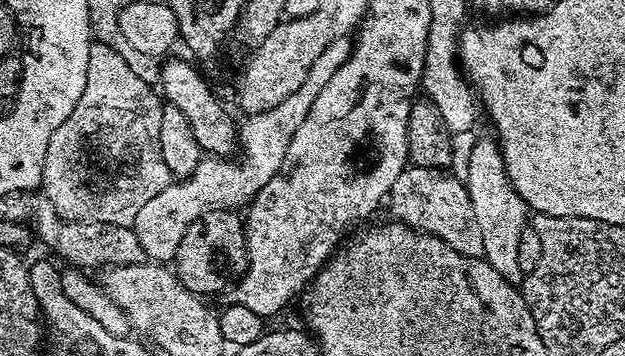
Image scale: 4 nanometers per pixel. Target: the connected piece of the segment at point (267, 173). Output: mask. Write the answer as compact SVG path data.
M342 39L331 43L315 63L311 63L311 71L307 71L307 79L283 103L275 103L262 113L251 113L239 125L239 158L226 159L223 157L206 156L195 167L190 177L174 180L159 195L152 196L147 203L139 207L133 223L133 230L143 247L146 258L154 263L169 263L176 258L177 248L187 235L187 227L212 209L240 210L248 206L249 202L260 189L267 187L271 179L283 167L283 155L287 155L287 147L291 144L291 135L299 131L303 119L307 119L307 111L311 111L311 103L315 103L315 95L327 87L327 82L339 67L348 59L351 45Z

